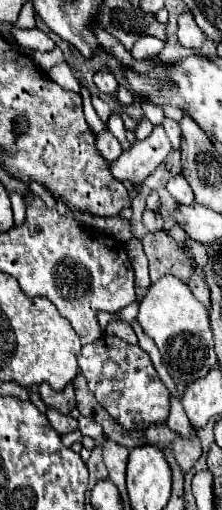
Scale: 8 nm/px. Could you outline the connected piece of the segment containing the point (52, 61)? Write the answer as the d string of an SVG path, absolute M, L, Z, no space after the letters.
M54 47L52 51L48 52L34 52L30 57L38 69L44 71L44 73L48 73L54 65L64 61L64 55L62 55L62 51L58 47Z

